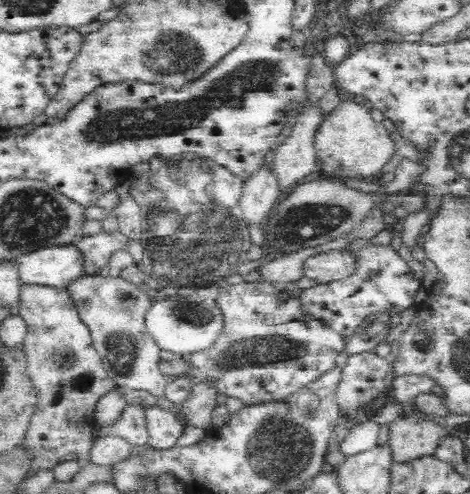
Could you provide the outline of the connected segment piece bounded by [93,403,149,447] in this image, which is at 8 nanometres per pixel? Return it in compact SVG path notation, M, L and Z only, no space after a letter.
M127 403L114 424L109 427L98 427L96 425L93 429L96 436L102 437L106 434L115 434L125 438L133 447L147 445L149 440L144 406L140 404Z

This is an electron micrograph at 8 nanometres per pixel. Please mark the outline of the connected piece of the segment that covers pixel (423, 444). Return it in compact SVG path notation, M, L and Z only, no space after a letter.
M406 407L405 415L389 422L389 447L393 462L405 462L434 454L438 440L449 434L445 427L426 418L424 414Z

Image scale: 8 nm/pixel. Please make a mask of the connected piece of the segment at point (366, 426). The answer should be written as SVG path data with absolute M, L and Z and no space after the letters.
M364 420L352 426L348 434L340 440L337 455L347 457L374 448L378 444L376 440L380 427L374 420Z

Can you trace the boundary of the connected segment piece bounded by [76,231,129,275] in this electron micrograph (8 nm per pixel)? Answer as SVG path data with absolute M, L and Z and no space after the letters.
M100 231L92 236L81 236L76 240L76 244L86 259L84 273L90 275L101 269L108 270L111 256L119 250L127 250L128 242L129 238L119 231L114 233Z

